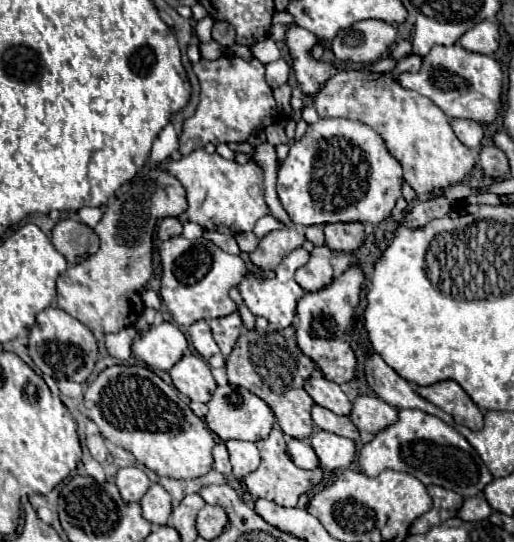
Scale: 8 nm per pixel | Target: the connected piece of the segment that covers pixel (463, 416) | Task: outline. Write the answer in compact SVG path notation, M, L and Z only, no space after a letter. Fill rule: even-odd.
M446 379L428 387L416 387L416 393L432 405L446 411L448 415L452 415L456 423L462 423L474 431L484 427L484 415L480 407L468 397L468 393L456 381Z

